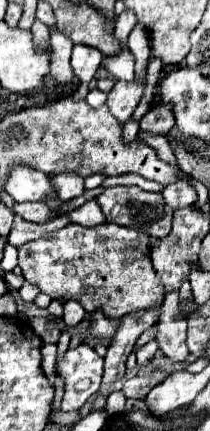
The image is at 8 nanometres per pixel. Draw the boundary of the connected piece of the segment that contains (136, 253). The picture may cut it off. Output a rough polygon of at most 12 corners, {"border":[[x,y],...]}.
{"border":[[68,224],[18,248],[54,300],[120,318],[164,286],[150,234]]}

